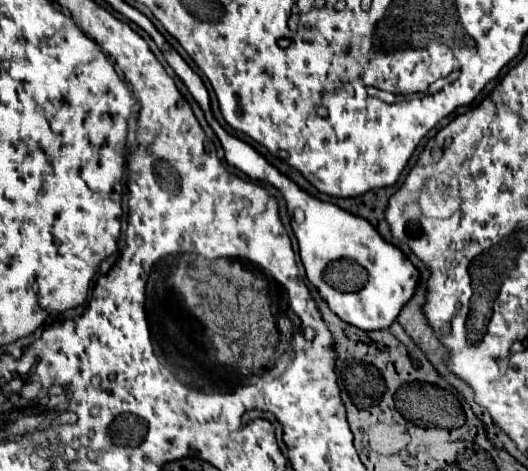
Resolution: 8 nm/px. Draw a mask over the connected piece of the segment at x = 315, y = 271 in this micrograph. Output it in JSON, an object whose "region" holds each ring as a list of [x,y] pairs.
{"region":[[[169,49],[165,53],[165,59],[167,63],[173,67],[173,71],[179,75],[179,79],[185,83],[185,87],[189,89],[189,93],[193,95],[193,99],[199,103],[199,107],[205,111],[205,119],[207,123],[211,125],[211,129],[215,131],[217,139],[221,141],[223,149],[225,149],[225,159],[229,165],[235,165],[239,171],[243,171],[249,179],[255,179],[255,181],[265,181],[269,185],[273,185],[285,199],[287,203],[287,211],[293,209],[291,213],[291,227],[293,227],[293,233],[299,241],[299,251],[301,251],[301,261],[305,265],[305,273],[307,273],[307,279],[311,281],[313,287],[317,287],[319,295],[327,301],[329,309],[339,317],[339,319],[345,319],[345,323],[349,325],[355,325],[355,327],[361,327],[365,331],[371,331],[371,329],[387,329],[399,315],[401,307],[411,299],[413,291],[415,291],[415,285],[417,285],[417,279],[419,279],[419,273],[417,269],[405,259],[405,255],[401,253],[401,249],[397,249],[395,245],[389,245],[381,239],[381,235],[375,231],[375,227],[361,219],[361,217],[355,217],[343,209],[339,209],[337,205],[333,203],[325,203],[325,201],[319,201],[315,199],[313,195],[309,195],[307,191],[303,191],[297,183],[293,183],[289,177],[285,177],[283,173],[279,173],[261,153],[257,153],[249,143],[229,135],[219,123],[217,119],[213,117],[211,113],[211,105],[209,105],[209,95],[207,95],[207,89],[201,81],[201,77],[181,59],[181,55],[173,49]]]}

